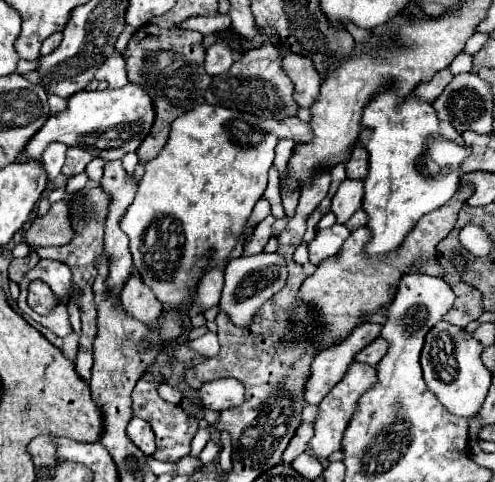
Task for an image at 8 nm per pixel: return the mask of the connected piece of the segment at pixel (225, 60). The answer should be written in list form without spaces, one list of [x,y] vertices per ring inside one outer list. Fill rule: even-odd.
[[[215,42],[213,46],[207,48],[207,52],[205,52],[205,72],[209,76],[217,76],[217,74],[229,70],[231,64],[233,64],[233,54],[229,54],[229,50],[225,50],[225,46],[221,46],[221,42]]]

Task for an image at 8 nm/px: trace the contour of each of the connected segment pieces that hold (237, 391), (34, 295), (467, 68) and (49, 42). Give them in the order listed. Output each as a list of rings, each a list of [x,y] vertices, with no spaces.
[[[219,378],[213,382],[203,384],[197,390],[199,404],[209,410],[227,410],[229,406],[241,404],[241,398],[245,398],[245,392],[241,388],[241,382],[235,378]]]
[[[35,280],[29,284],[29,306],[37,314],[47,315],[57,304],[59,304],[59,296],[55,296],[45,282]]]
[[[461,52],[453,62],[451,62],[451,66],[449,66],[449,72],[451,74],[461,74],[461,72],[471,72],[471,56],[469,54],[465,54],[465,52]]]
[[[55,32],[55,34],[51,34],[47,40],[45,40],[45,44],[41,46],[41,56],[45,56],[45,54],[51,54],[59,44],[61,44],[61,40],[63,40],[63,34],[61,32]]]

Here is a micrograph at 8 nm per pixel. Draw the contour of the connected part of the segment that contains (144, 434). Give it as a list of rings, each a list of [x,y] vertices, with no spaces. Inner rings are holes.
[[[137,416],[131,418],[131,422],[127,424],[127,436],[145,456],[153,456],[153,452],[155,452],[155,434],[143,418],[137,418]]]

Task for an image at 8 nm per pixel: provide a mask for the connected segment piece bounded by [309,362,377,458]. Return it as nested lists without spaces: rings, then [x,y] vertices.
[[[353,362],[347,368],[343,380],[321,400],[319,414],[317,414],[315,422],[313,422],[315,434],[313,434],[311,442],[309,442],[311,450],[315,452],[315,456],[327,458],[331,452],[341,448],[341,438],[343,438],[343,432],[345,432],[345,428],[347,428],[347,424],[349,424],[351,416],[353,416],[353,410],[357,408],[357,400],[361,398],[361,394],[365,394],[365,390],[369,390],[369,386],[373,386],[373,382],[377,382],[375,368],[373,366],[365,366],[361,362]]]

